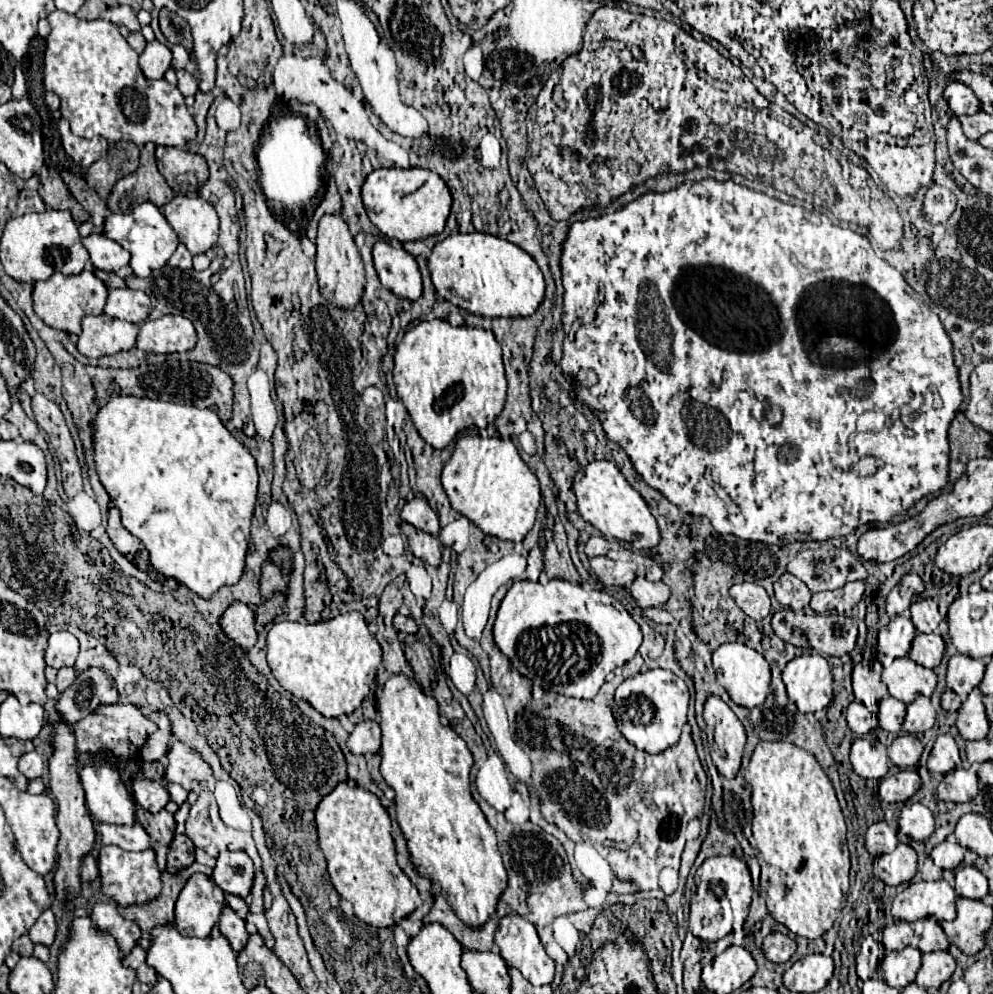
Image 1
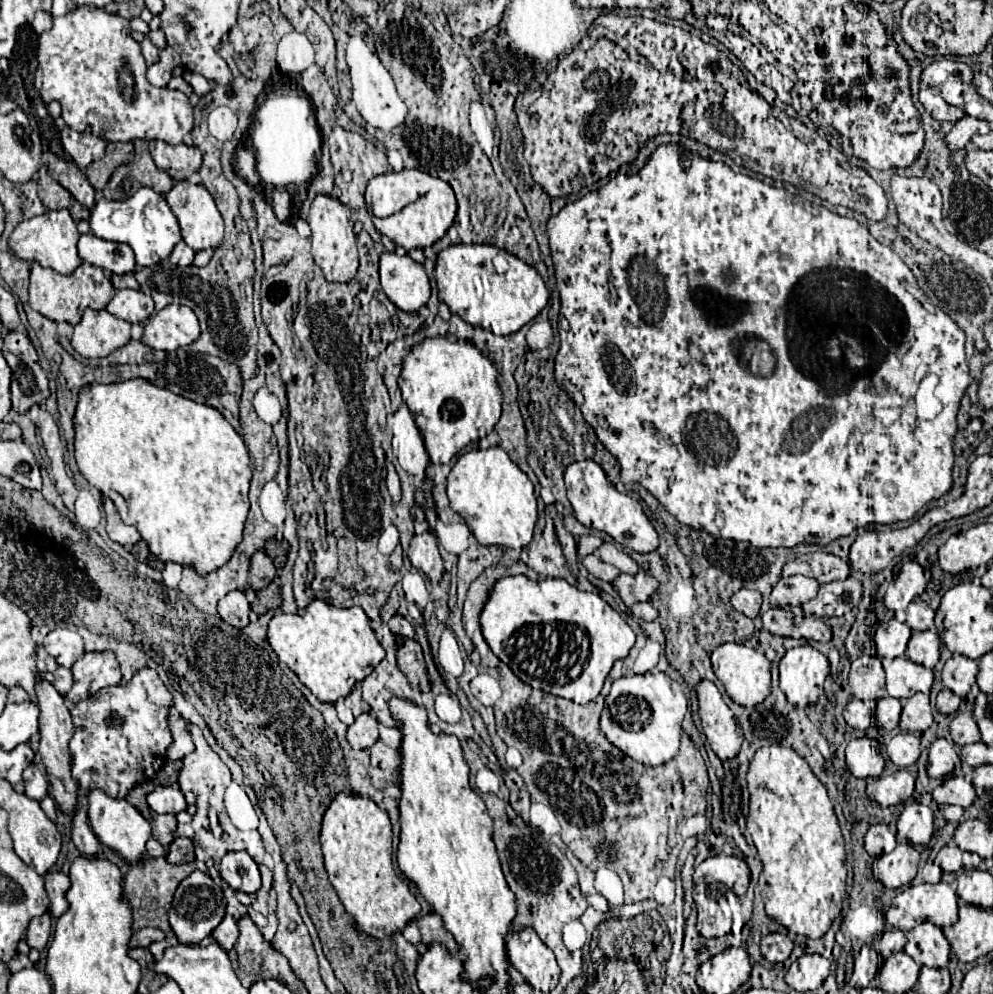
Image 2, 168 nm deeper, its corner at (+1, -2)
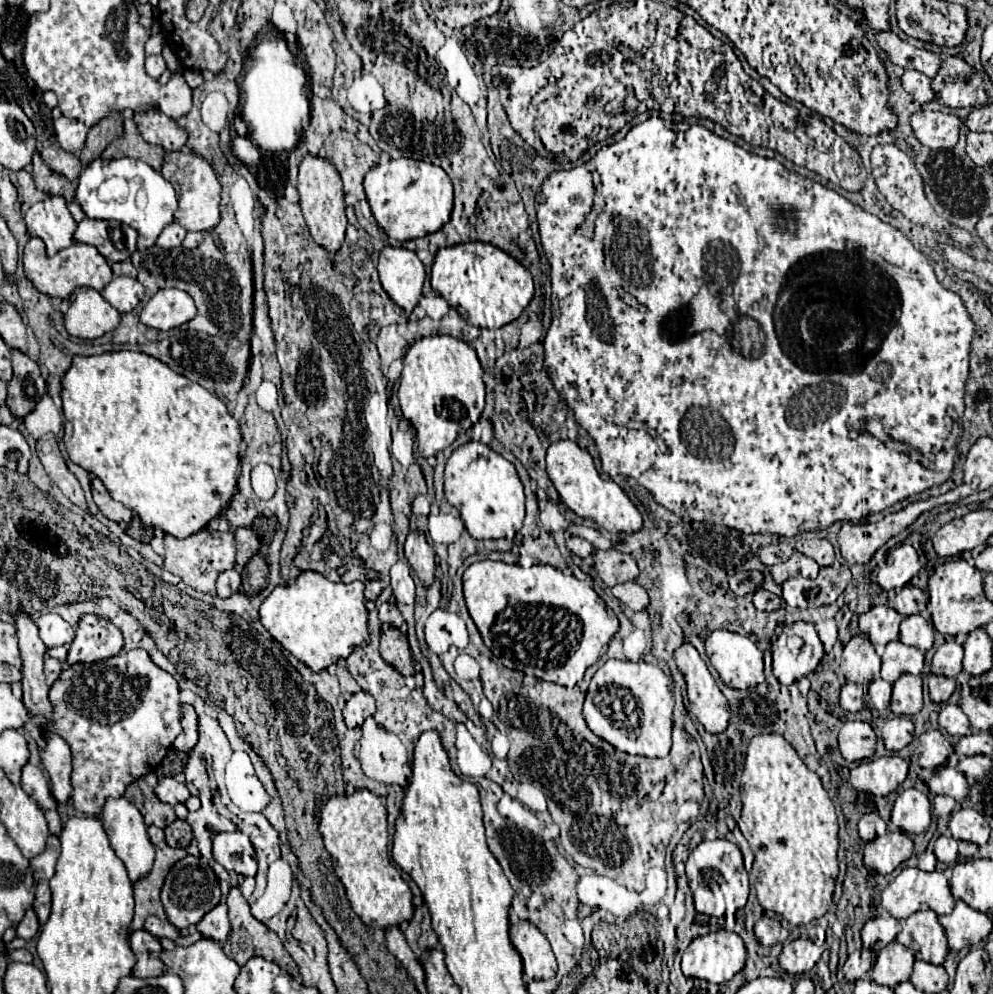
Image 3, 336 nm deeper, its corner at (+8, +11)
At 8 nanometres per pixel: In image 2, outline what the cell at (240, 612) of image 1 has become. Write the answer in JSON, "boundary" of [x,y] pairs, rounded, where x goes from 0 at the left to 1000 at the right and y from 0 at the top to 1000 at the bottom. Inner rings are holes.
{"boundary":[[[230,596],[222,606],[220,606],[220,618],[222,622],[236,630],[236,632],[248,632],[250,630],[250,618],[252,618],[252,608],[246,600],[246,596]]]}

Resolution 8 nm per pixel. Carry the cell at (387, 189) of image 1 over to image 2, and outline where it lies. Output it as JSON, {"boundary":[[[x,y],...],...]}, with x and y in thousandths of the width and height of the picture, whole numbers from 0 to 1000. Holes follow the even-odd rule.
{"boundary":[[[405,171],[379,177],[371,183],[369,189],[369,205],[373,209],[375,203],[375,223],[379,231],[391,237],[397,245],[407,252],[429,249],[443,241],[459,217],[459,199],[453,189],[443,179],[433,177],[425,171]]]}

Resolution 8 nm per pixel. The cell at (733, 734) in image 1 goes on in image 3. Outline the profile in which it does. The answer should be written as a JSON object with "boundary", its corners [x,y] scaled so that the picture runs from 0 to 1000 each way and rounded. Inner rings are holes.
{"boundary":[[[688,647],[684,653],[680,653],[680,667],[682,673],[686,675],[686,679],[690,681],[692,687],[692,703],[694,703],[694,717],[714,735],[714,737],[726,737],[732,733],[734,729],[734,709],[730,699],[724,695],[724,691],[720,689],[720,683],[716,681],[710,665],[706,663],[706,659],[702,657],[702,653],[696,647]]]}

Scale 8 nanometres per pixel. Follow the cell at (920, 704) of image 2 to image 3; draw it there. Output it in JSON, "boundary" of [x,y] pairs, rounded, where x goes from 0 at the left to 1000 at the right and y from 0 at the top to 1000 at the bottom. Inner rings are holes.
{"boundary":[[[909,679],[899,687],[897,715],[901,719],[921,719],[930,711],[927,699],[927,681],[925,679]]]}

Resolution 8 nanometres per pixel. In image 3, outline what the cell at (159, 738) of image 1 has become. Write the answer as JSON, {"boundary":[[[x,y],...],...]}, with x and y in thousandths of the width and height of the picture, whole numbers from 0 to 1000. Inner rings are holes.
{"boundary":[[[184,709],[184,737],[176,743],[174,752],[178,756],[186,756],[190,758],[200,745],[200,737],[198,737],[198,717],[194,713],[194,709]]]}

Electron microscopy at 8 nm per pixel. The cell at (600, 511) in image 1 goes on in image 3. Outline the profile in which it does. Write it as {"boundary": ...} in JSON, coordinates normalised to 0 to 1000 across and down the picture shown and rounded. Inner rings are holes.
{"boundary":[[[561,444],[555,446],[551,452],[551,478],[557,484],[561,496],[565,498],[565,504],[583,520],[599,524],[603,530],[615,534],[615,536],[637,536],[644,534],[648,528],[646,516],[641,510],[633,504],[633,500],[627,496],[627,492],[617,486],[615,482],[605,482],[597,468],[597,460],[593,454],[585,452],[577,444]]]}

